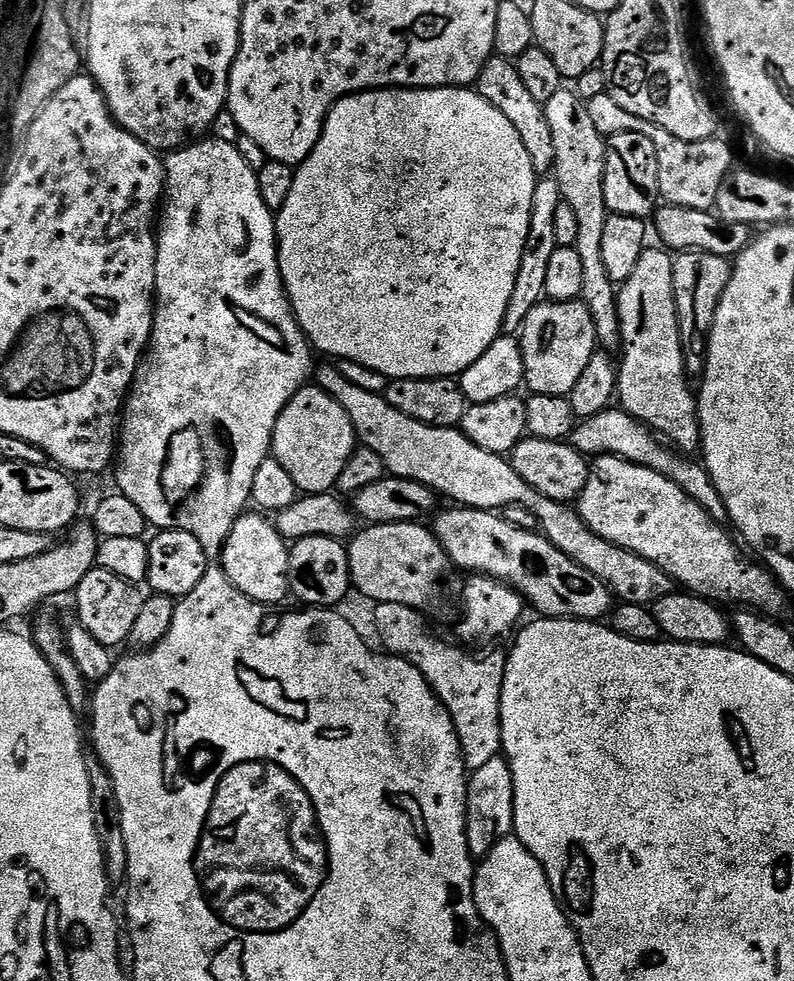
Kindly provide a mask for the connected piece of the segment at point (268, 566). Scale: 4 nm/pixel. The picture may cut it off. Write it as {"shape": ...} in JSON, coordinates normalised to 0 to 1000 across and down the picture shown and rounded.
{"shape":[[[309,524],[295,532],[290,544],[285,548],[282,559],[277,562],[276,578],[282,580],[285,589],[310,610],[326,616],[339,618],[356,617],[358,611],[364,611],[363,597],[363,565],[360,551],[348,539],[346,533],[336,525]]]}

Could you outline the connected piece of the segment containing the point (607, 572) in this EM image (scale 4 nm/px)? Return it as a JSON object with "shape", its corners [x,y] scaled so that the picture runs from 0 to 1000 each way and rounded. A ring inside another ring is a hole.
{"shape":[[[399,374],[395,379],[395,387],[404,398],[416,402],[416,406],[421,406],[421,410],[426,410],[426,414],[431,414],[431,418],[438,420],[441,430],[448,439],[450,450],[457,456],[471,459],[471,463],[476,463],[476,467],[481,467],[485,478],[492,484],[505,485],[521,491],[531,491],[555,507],[565,506],[569,509],[565,511],[587,518],[634,520],[645,515],[655,515],[662,520],[668,520],[680,533],[684,545],[689,546],[693,554],[703,561],[708,561],[708,565],[713,565],[723,573],[728,573],[728,577],[743,581],[743,585],[748,585],[748,589],[758,589],[758,593],[763,593],[772,609],[782,616],[820,618],[834,610],[839,610],[849,601],[848,591],[829,576],[824,573],[814,573],[814,569],[809,569],[783,557],[773,557],[773,552],[763,552],[763,548],[748,544],[748,540],[743,536],[738,536],[738,532],[724,517],[704,514],[683,504],[678,504],[678,499],[673,499],[673,495],[668,495],[668,491],[657,491],[657,487],[652,487],[644,468],[636,467],[627,461],[607,459],[607,455],[592,451],[592,446],[584,443],[578,435],[544,436],[539,432],[526,430],[521,426],[496,418],[496,414],[491,414],[491,410],[480,401],[477,404],[476,401],[467,400],[466,397],[457,396],[453,391],[447,391],[441,384],[432,383],[423,375]]]}

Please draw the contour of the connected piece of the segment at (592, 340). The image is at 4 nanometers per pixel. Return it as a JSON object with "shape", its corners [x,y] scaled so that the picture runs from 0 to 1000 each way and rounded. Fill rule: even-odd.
{"shape":[[[690,306],[673,312],[662,320],[652,346],[660,366],[660,390],[670,402],[714,404],[723,398],[723,389],[733,385],[733,377],[738,377],[743,365],[753,359],[748,324],[730,306]]]}

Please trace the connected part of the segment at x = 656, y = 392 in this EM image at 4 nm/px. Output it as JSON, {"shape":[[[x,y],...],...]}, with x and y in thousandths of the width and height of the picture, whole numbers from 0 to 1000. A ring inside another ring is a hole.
{"shape":[[[812,252],[809,263],[804,263],[804,271],[798,271],[798,279],[793,279],[793,283],[788,283],[788,287],[780,291],[776,299],[776,311],[781,321],[781,349],[783,360],[786,359],[786,364],[778,367],[778,412],[785,419],[792,420],[800,428],[820,436],[843,454],[850,455],[858,462],[872,463],[882,456],[882,427],[877,417],[878,405],[861,372],[859,345],[854,336],[848,262],[835,252],[825,252]]]}

